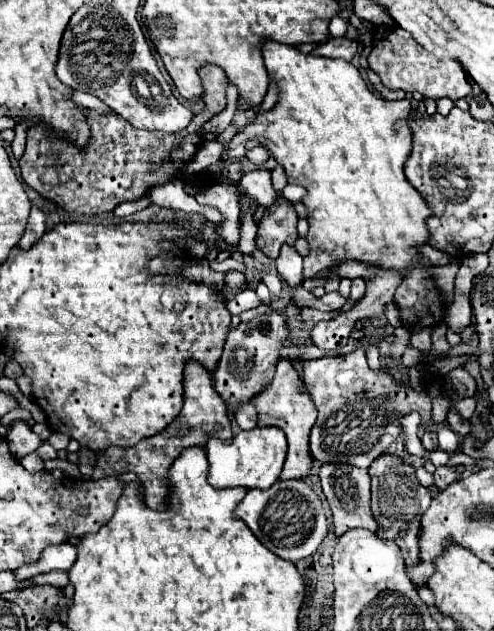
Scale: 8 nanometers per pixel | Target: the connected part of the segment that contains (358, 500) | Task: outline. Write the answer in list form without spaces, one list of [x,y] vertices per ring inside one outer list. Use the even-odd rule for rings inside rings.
[[[322,465],[320,469],[322,491],[330,503],[334,517],[334,533],[336,537],[344,535],[348,529],[368,529],[372,533],[378,531],[376,519],[370,511],[370,475],[366,469],[358,469],[352,465]]]

